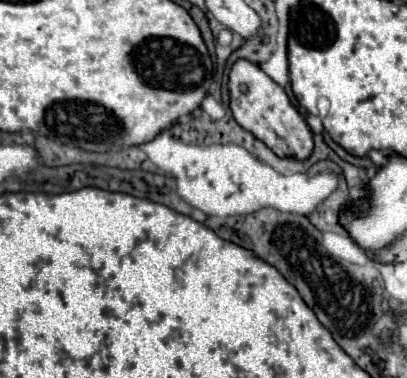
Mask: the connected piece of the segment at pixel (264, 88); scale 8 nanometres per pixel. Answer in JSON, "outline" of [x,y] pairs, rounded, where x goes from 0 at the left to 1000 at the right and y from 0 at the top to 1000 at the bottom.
{"outline":[[[582,159],[563,190],[563,286],[587,333],[646,370],[681,413],[715,413],[749,423],[769,397],[769,349],[749,312],[720,286],[700,238],[676,222],[631,169]]]}

